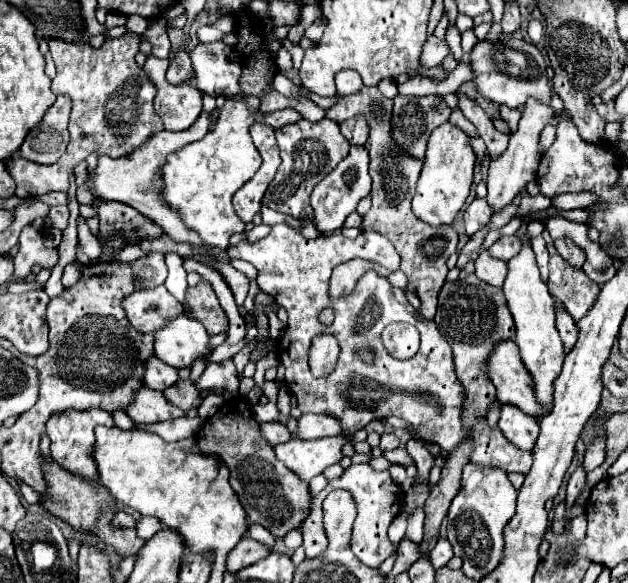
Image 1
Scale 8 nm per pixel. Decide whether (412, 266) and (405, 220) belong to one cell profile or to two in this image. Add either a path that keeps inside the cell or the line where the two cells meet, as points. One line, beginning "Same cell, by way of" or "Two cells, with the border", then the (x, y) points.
Same cell, by way of (411, 247)

